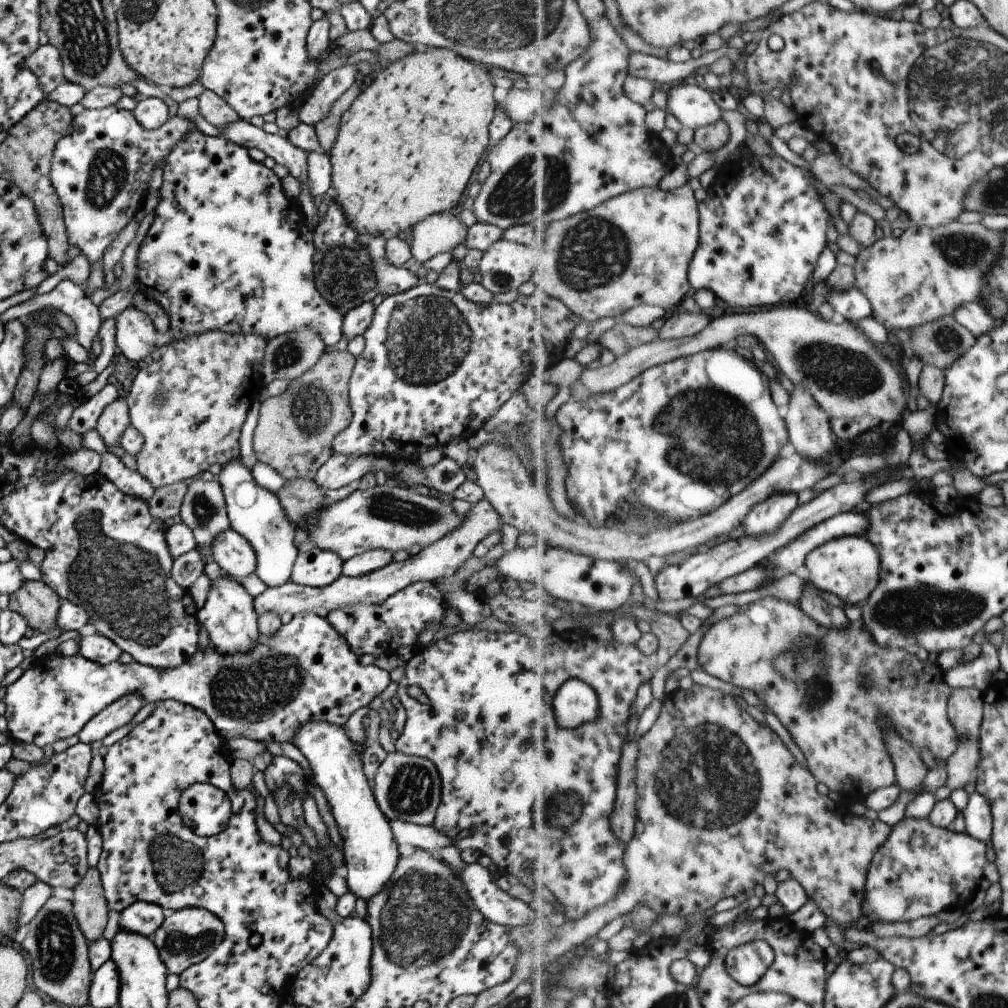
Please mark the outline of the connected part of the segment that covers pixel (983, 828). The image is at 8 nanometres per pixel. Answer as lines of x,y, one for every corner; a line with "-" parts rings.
971,793
963,809
965,832
983,842
991,840
994,831
994,816
990,802
981,793

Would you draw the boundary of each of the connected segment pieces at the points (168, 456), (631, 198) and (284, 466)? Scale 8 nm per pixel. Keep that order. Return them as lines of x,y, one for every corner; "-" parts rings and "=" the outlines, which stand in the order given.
207,331
169,342
159,360
140,365
132,379
126,403
130,425
142,434
134,469
154,489
176,482
188,482
205,472
211,464
224,465
239,452
239,428
249,404
264,390
260,362
267,340
262,336
=
688,183
672,191
661,190
659,187
647,187
645,189
635,189
603,201
601,205
595,207
595,210
589,210
589,212
583,212
583,214
577,214
577,216
574,215
573,217
552,222
548,227
542,228
542,240
536,242
533,246
533,250
538,257
529,278
527,289
537,293
545,292
549,296
558,298
567,305
567,308
570,308
587,322
595,322
599,318
611,316
619,320
619,322
629,323
631,326
648,327
655,320
662,319
665,316
666,308
667,310
675,308
677,304
681,304
693,292
688,272
701,241
699,203
695,198
695,190
=
326,348
323,354
319,356
317,362
311,366
307,372
304,372
301,376
294,378
287,384
287,387
283,392
274,397
266,396
265,400
260,402
260,407
258,411
258,417
256,421
256,426
253,429
252,434
252,451
257,456
257,460
260,463
265,463
269,465
284,481
291,480
292,478
302,478
313,480
315,473
318,468
325,462
330,461
330,456
332,455
332,440
335,435
339,434
344,428
347,428
349,421
351,420
351,411
348,403
348,382
350,379
350,374
354,365
354,356
345,351
337,351
330,348

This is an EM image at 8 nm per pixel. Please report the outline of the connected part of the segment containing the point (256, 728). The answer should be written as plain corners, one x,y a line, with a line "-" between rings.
307,611
306,613
295,613
292,615
289,622
282,624
273,634
265,636
258,634
258,641
254,644
252,649
249,649
244,653
235,653
232,655
222,655
218,650
214,650
211,644
208,647
196,650
191,658
182,662
178,667
174,669
156,669
147,665
139,664
138,662
132,661
127,664
119,663
118,661
110,662
106,665
100,665
86,658
83,658
79,652
71,656
64,656
61,653
55,651
44,656
43,658
37,658
34,660
34,664
25,669
21,675
11,684
5,687
5,695
3,696
3,702
5,705
4,717
7,722
7,734
13,734
15,738
27,738
27,743
33,743
39,748
59,740
59,738
65,741
73,740
75,735
83,728
83,725
92,717
95,716
99,711
102,711
106,706
109,706
112,702
115,702
122,696
135,693
142,698
143,705
151,705
157,701
164,701
171,699
179,701
181,704
192,706
207,715
207,718
213,724
215,732
222,738
224,742
237,737
245,737
252,741
259,741
264,743
289,743
292,737
296,733
296,730
302,727
308,722
325,721
337,726
341,726
346,718
350,716
354,710
361,707
367,707
367,704
381,694
386,686
391,682
389,680
389,673
382,669
379,669
375,665
366,665
359,663
358,655
351,652
348,644
345,642
342,636
339,636
331,625
326,621
325,617
315,615
314,612

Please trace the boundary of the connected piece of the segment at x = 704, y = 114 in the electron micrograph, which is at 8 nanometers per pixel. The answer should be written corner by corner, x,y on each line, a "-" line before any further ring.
692,79
667,87
668,106
665,110
676,117
683,127
696,131
715,121
723,120
722,110
713,102
708,90

